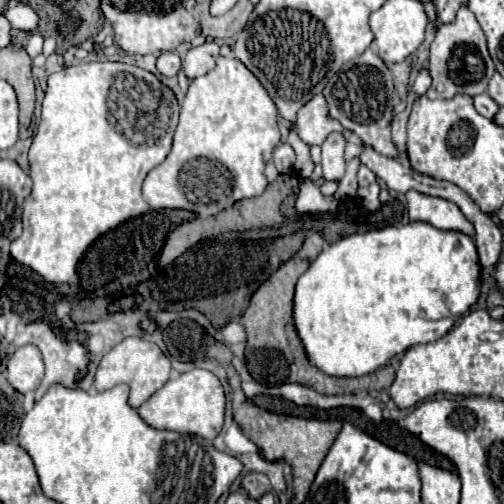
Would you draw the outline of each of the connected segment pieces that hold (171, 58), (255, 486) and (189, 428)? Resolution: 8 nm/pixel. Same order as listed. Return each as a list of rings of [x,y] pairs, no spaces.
[[[162,52],[158,56],[158,62],[156,62],[158,70],[164,74],[164,76],[176,76],[178,70],[180,70],[180,56],[176,52]]]
[[[250,472],[242,478],[242,490],[248,492],[248,496],[252,500],[260,500],[264,494],[272,492],[272,486],[270,486],[270,480],[266,474],[260,474],[260,472]]]
[[[202,368],[180,374],[176,380],[168,380],[158,392],[154,392],[140,408],[140,418],[158,430],[174,430],[182,434],[196,434],[202,438],[216,438],[224,424],[224,388],[220,380]]]

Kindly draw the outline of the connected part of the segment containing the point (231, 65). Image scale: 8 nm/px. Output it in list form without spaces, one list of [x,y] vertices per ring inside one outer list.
[[[218,56],[214,70],[190,82],[190,88],[180,110],[180,122],[174,134],[172,150],[166,156],[166,160],[152,168],[150,174],[146,176],[142,186],[144,200],[154,210],[182,208],[206,218],[226,210],[228,206],[242,198],[260,196],[268,186],[268,180],[264,176],[266,160],[268,156],[272,156],[274,146],[280,142],[280,130],[276,120],[278,120],[276,104],[272,102],[264,86],[258,82],[258,78],[238,58]]]

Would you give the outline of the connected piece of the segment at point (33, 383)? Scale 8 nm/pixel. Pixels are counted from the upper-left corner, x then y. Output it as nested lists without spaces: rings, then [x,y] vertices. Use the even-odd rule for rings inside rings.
[[[26,344],[18,348],[6,368],[6,380],[20,392],[26,394],[30,390],[36,390],[40,384],[40,378],[44,374],[44,362],[42,354],[34,344]]]

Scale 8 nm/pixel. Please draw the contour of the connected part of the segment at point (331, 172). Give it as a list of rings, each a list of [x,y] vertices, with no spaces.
[[[332,132],[322,144],[322,170],[326,180],[340,180],[346,170],[344,162],[346,138],[342,132]]]

